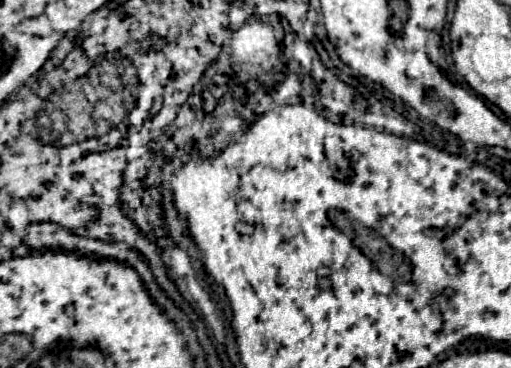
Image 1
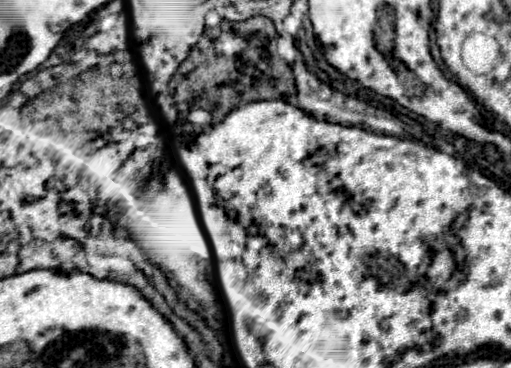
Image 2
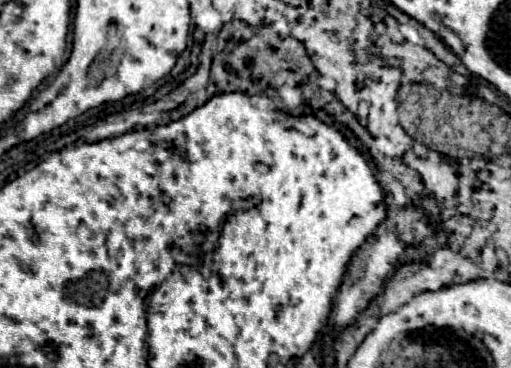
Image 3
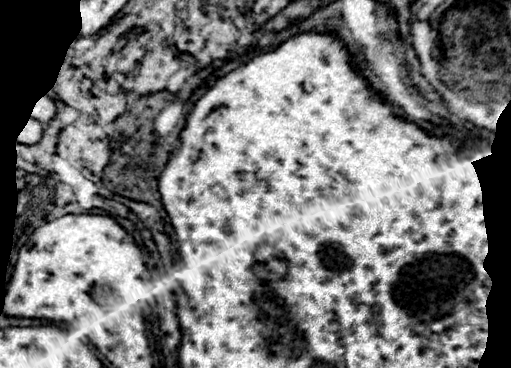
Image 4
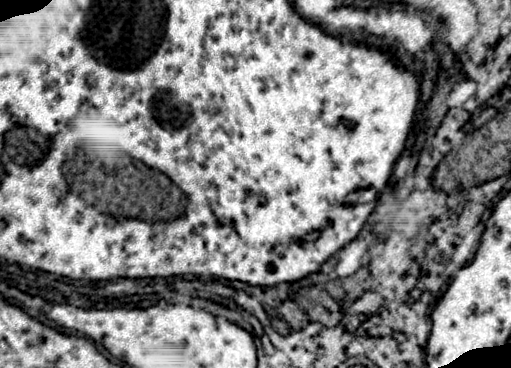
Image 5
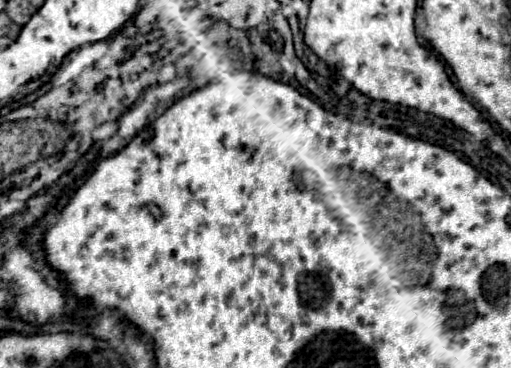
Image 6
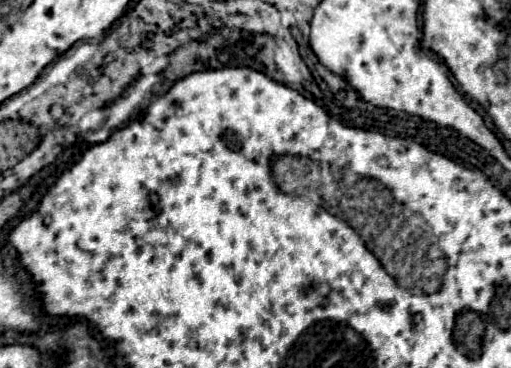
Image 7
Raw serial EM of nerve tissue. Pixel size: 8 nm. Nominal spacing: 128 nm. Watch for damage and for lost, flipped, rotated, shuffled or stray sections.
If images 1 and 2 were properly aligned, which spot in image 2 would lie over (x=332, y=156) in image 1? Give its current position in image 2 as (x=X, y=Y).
(x=316, y=155)

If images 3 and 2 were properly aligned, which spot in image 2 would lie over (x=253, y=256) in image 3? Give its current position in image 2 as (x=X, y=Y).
(x=238, y=256)

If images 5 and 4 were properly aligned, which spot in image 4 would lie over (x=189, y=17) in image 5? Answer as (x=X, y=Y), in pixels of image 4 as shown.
(x=426, y=225)

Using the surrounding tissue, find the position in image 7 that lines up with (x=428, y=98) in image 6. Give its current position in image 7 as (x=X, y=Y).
(x=432, y=103)

